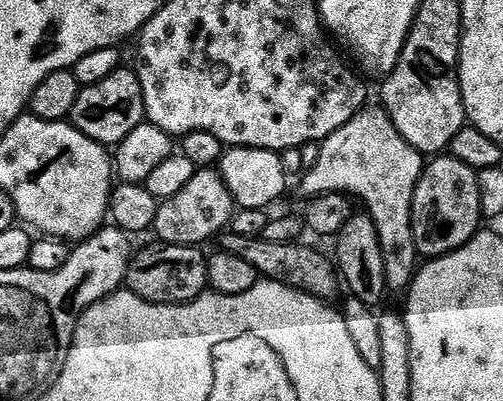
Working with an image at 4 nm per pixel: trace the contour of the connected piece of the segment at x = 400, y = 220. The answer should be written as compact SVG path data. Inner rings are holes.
M371 110L357 112L341 129L322 140L320 160L306 168L299 191L306 197L342 193L356 200L359 198L367 206L364 207L366 214L374 221L381 241L387 290L403 293L410 288L421 266L411 218L413 193L423 175L425 159L401 133L397 133L397 125L393 125L386 110Z

